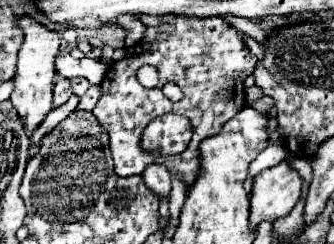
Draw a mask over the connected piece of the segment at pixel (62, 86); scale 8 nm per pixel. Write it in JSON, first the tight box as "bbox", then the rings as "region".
{"bbox":[54,74,72,106],"region":[[[58,74],[56,76],[56,84],[54,84],[54,106],[62,106],[70,96],[72,96],[70,80]]]}

